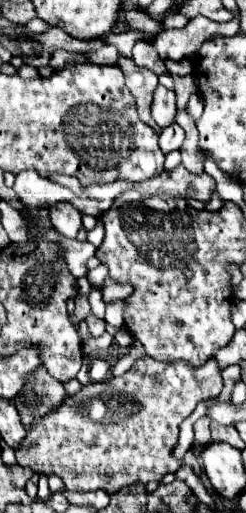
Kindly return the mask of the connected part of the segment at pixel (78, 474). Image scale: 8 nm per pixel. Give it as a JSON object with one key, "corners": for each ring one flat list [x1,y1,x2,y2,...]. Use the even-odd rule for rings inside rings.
{"corners":[[146,355,122,377,82,387,76,395,66,397,62,407,34,421,22,449,16,451,16,461,36,473,60,477,70,491,106,489,112,493,136,481,160,481,166,473,174,473,180,467,172,457,178,441,178,425,200,401,218,397,222,387,222,367,214,359,202,367,194,367,186,361,160,363],[94,397,100,397,104,403,116,397,124,407,124,419,108,423,92,421,86,407]]}

